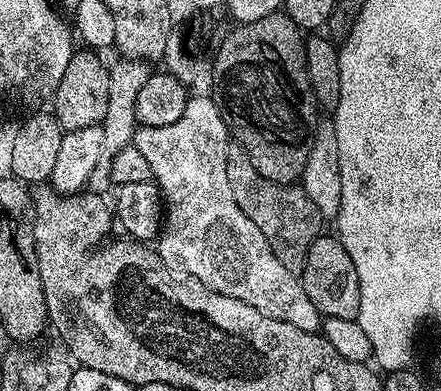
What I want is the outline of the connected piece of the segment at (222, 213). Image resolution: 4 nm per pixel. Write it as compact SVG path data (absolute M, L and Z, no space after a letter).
M191 95L184 106L184 114L180 114L172 126L139 127L132 143L148 161L150 175L164 201L162 230L156 237L156 251L162 263L175 273L187 272L190 280L199 280L213 292L256 306L256 310L268 318L288 322L296 326L296 330L318 332L320 314L316 306L312 306L312 298L308 298L302 289L301 279L274 253L268 238L260 234L260 226L256 226L240 206L236 206L226 173L228 133L217 99Z

